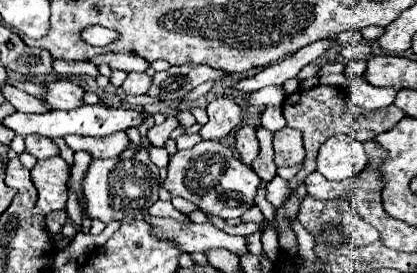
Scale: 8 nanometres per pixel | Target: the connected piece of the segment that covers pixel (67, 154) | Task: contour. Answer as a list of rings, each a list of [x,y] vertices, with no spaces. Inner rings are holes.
[[[52,138],[60,149],[60,156],[70,165],[70,170],[74,164],[74,151],[66,144],[63,138]]]

